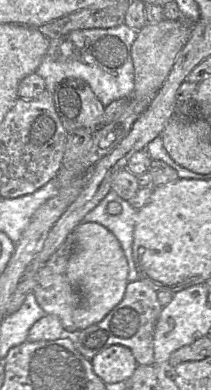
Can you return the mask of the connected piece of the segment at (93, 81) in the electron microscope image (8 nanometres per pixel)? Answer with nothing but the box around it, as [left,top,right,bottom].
[36,23,138,107]

